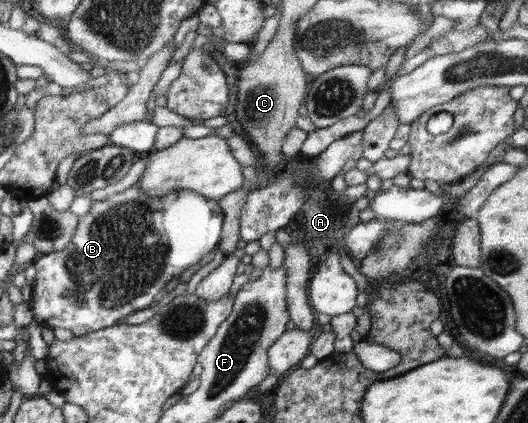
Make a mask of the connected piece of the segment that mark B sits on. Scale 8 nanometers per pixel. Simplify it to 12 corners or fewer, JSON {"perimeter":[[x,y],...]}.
{"perimeter":[[217,200],[92,201],[38,255],[33,318],[74,336],[153,306],[221,240]]}

